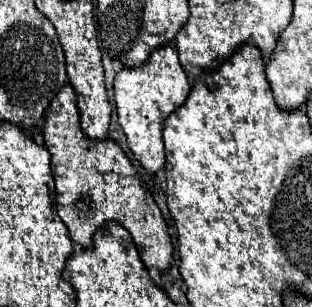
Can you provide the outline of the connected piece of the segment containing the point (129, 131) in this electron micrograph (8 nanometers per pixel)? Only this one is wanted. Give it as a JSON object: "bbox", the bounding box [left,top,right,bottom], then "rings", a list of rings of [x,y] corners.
{"bbox":[113,45,191,173],"rings":[[[163,45],[155,49],[149,55],[147,63],[143,63],[141,67],[123,67],[115,75],[113,89],[115,89],[115,107],[119,123],[127,135],[129,149],[149,173],[155,173],[157,169],[165,167],[161,121],[165,121],[187,99],[191,91],[189,77],[177,59],[175,45]]]}

